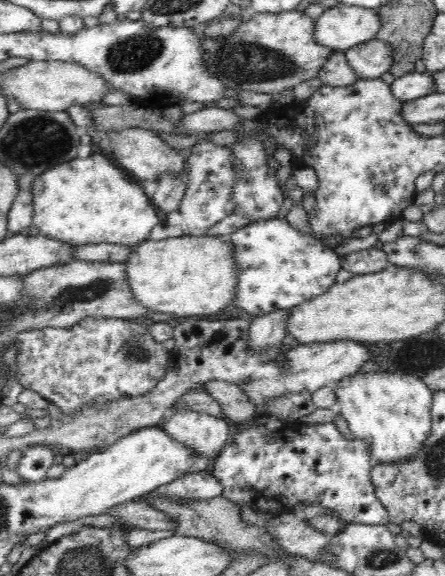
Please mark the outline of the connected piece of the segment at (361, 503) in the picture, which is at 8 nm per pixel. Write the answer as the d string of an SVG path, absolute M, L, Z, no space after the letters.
M263 412L256 423L243 425L233 441L225 445L215 456L210 472L220 481L222 496L234 502L238 508L251 508L262 520L264 513L271 517L293 515L294 510L303 506L320 504L333 510L347 523L387 525L390 522L388 510L379 502L370 477L373 468L370 456L371 447L366 440L347 440L334 423L284 424L277 431L265 432L263 422L269 418Z

